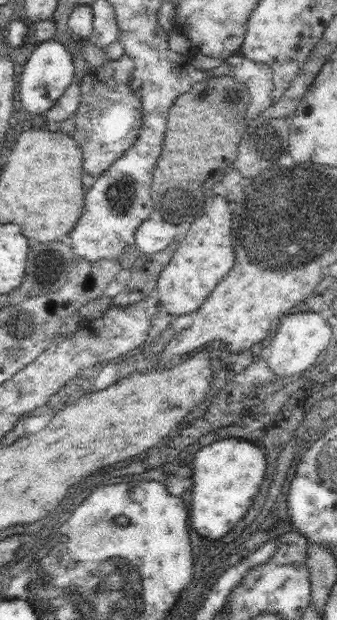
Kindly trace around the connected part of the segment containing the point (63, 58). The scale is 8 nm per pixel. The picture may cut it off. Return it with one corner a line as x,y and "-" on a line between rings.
49,39
39,43
25,60
19,82
19,100
24,110
35,116
45,114
75,81
75,67
69,49
61,42

